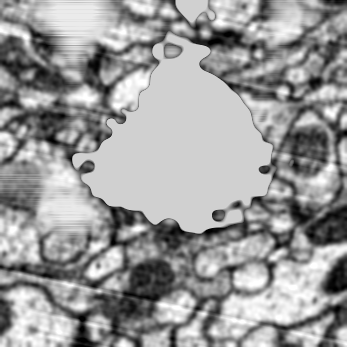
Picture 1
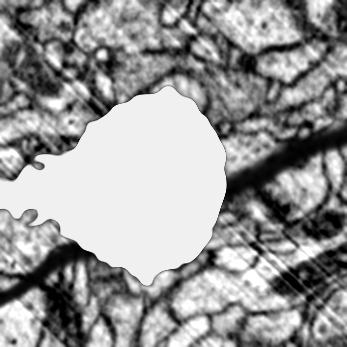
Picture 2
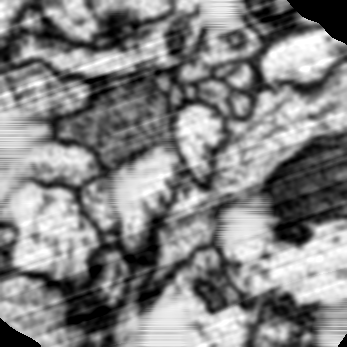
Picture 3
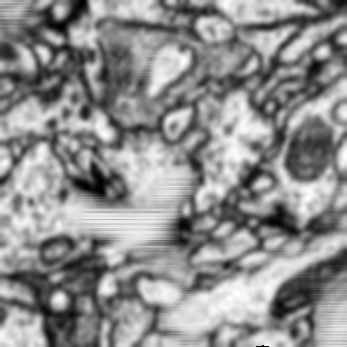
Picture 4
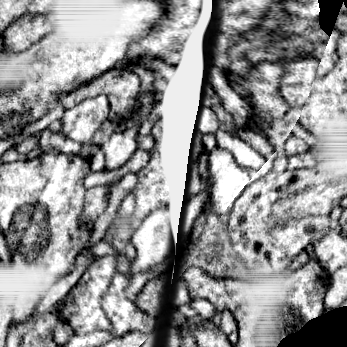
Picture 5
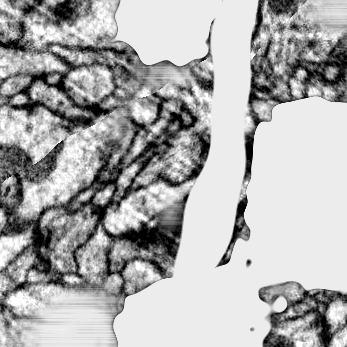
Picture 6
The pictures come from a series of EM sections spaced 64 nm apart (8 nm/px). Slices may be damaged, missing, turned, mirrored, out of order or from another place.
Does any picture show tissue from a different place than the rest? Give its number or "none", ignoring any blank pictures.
3

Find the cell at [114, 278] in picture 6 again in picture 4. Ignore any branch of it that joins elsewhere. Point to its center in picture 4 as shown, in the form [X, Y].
[212, 28]

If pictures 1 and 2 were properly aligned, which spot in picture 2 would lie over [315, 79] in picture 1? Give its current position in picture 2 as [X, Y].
[335, 114]

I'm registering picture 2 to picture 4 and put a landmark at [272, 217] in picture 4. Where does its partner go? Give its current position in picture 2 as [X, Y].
[265, 215]

